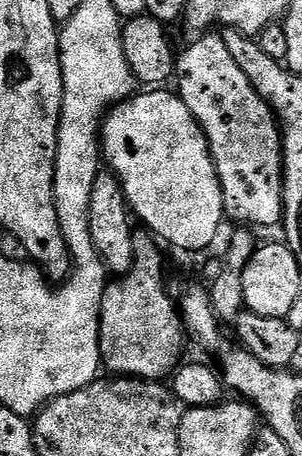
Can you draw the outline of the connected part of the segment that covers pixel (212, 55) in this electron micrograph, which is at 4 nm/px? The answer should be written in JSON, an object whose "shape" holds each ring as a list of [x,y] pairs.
{"shape":[[[204,32],[197,38],[200,38],[197,42],[179,51],[174,86],[186,108],[190,108],[198,120],[208,141],[208,151],[212,154],[212,162],[216,166],[216,175],[222,188],[225,215],[231,221],[233,218],[236,224],[248,228],[279,227],[284,216],[284,143],[280,123],[276,121],[276,114],[268,102],[258,96],[254,84],[246,80],[246,72],[234,64],[234,56],[226,52],[223,37],[216,32]]]}

